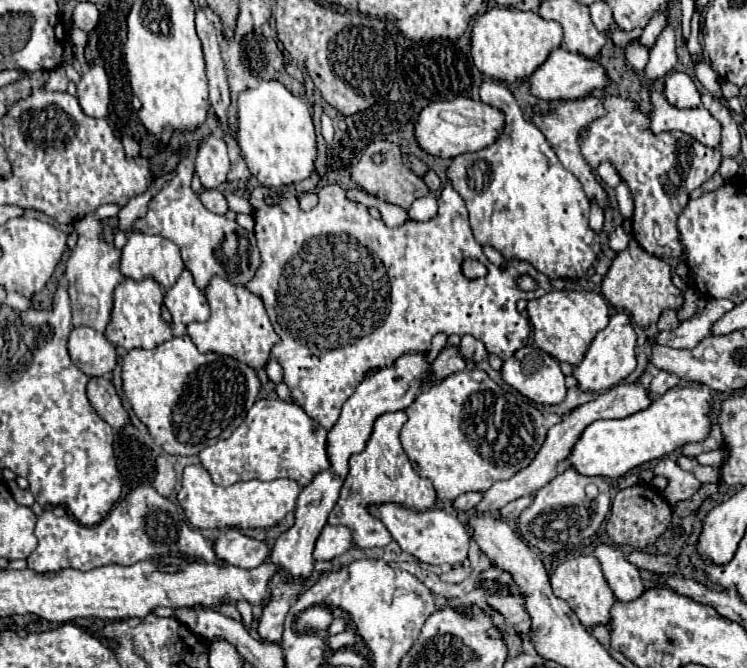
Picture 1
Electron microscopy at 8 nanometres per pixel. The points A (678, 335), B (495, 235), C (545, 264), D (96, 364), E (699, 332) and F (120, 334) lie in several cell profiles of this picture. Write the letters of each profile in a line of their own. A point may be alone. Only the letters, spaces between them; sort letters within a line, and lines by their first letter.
A E
B C
D
F

